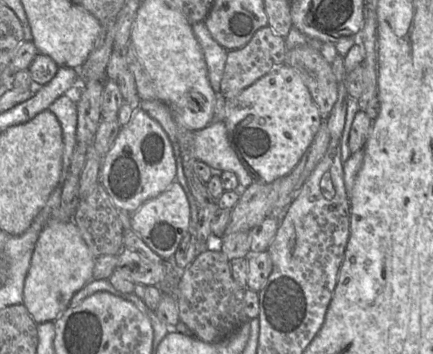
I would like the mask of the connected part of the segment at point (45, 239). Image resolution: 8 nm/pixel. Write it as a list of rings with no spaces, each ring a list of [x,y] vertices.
[[[50,219],[39,235],[24,282],[23,304],[37,324],[54,322],[69,307],[73,295],[93,279],[95,262],[73,220]]]

